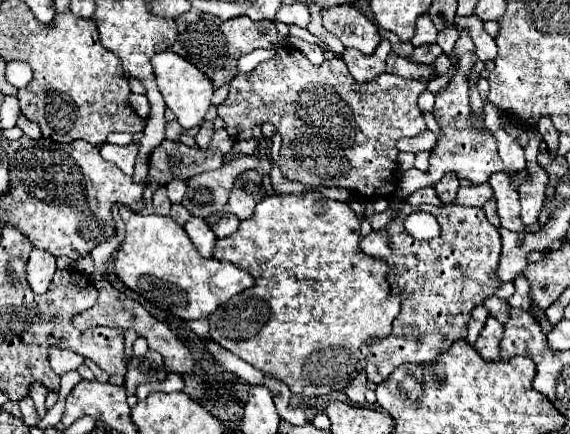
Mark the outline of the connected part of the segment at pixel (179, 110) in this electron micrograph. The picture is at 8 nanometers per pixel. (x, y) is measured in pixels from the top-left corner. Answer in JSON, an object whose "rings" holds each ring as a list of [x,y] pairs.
{"rings":[[[169,50],[167,52],[157,52],[151,58],[151,64],[153,64],[153,70],[155,70],[157,86],[159,86],[161,94],[163,94],[163,100],[173,110],[177,122],[183,128],[199,126],[203,122],[205,112],[211,106],[211,98],[213,98],[213,92],[215,92],[213,82],[209,80],[209,76],[203,74],[195,64],[191,64],[183,56],[175,54],[175,52],[169,52]]]}

